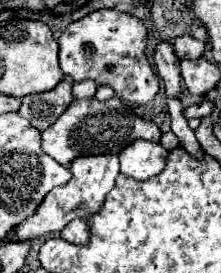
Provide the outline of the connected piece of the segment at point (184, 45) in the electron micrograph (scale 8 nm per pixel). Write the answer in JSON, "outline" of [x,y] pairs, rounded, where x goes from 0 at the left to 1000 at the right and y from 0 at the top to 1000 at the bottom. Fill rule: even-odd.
{"outline":[[[828,125],[828,132],[810,132],[810,139],[783,147],[783,176],[792,176],[801,212],[819,212],[819,220],[864,212],[873,220],[873,212],[900,212],[919,198],[928,161],[910,147],[882,147],[882,139]]]}

